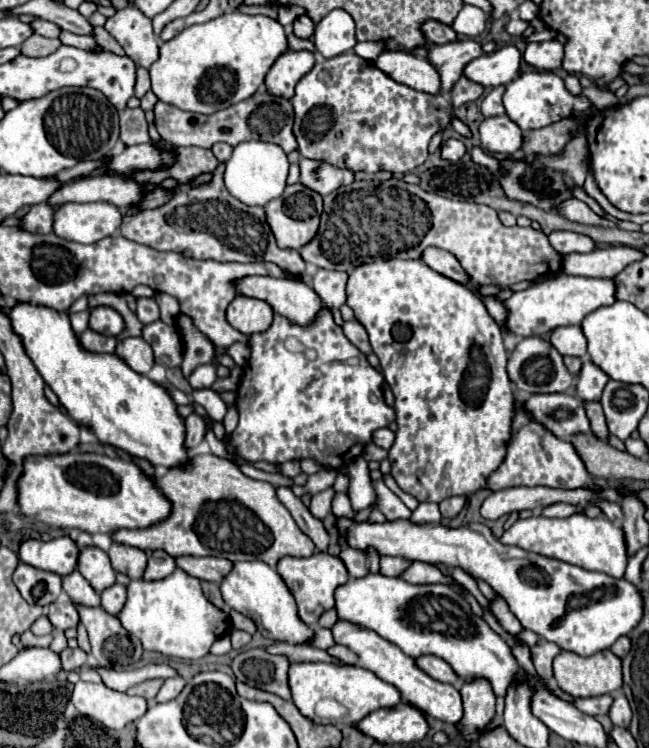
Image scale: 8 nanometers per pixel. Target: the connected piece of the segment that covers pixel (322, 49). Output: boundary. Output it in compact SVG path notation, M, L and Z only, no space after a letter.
M332 10L324 16L316 24L314 46L326 58L352 50L356 46L356 26L352 16L344 10Z

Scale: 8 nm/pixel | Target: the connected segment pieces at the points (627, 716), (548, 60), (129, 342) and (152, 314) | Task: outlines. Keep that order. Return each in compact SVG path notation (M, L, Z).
M618 694L614 698L614 704L612 704L608 716L610 716L612 724L616 724L620 728L628 728L630 720L632 720L632 710L630 710L630 704L628 704L628 700L626 700L624 694Z
M558 40L530 42L524 50L524 60L538 70L556 70L562 66L564 46Z
M124 338L116 346L116 354L138 374L148 374L154 366L152 348L144 338Z
M138 298L136 316L140 318L142 324L150 324L150 322L158 320L160 312L158 312L158 304L154 302L154 298Z

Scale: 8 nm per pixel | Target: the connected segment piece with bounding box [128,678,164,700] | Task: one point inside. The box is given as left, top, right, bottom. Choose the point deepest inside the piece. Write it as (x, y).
(149, 689)

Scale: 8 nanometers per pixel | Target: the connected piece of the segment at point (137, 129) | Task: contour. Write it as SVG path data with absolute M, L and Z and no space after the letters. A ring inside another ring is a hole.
M126 108L120 112L120 140L126 146L144 144L150 140L148 124L146 124L142 108L134 108L134 110Z

